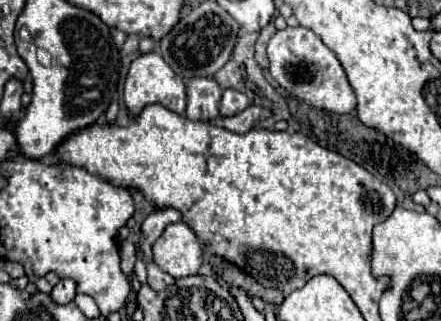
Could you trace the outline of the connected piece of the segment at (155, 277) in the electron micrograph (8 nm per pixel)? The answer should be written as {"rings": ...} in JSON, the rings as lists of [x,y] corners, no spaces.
{"rings":[[[154,262],[148,264],[148,286],[154,290],[164,290],[168,286],[174,284],[174,278],[170,274],[166,274],[164,270],[160,270]]]}

